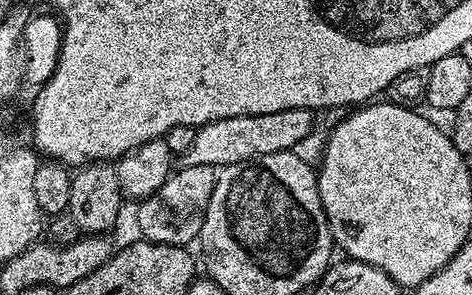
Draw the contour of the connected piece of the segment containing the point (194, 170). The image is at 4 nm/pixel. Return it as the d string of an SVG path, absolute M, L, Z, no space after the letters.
M191 157L180 162L165 189L161 189L161 193L157 193L141 209L142 230L165 241L194 244L201 229L205 229L205 217L209 213L209 205L213 205L213 193L217 193L220 170L220 164L204 159Z

